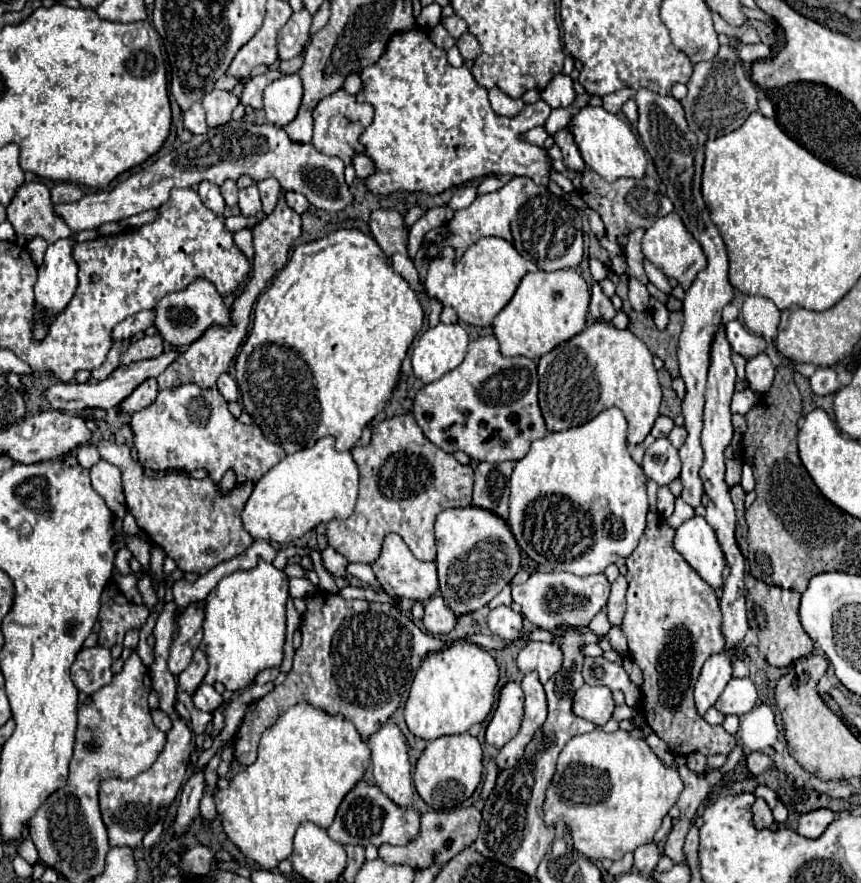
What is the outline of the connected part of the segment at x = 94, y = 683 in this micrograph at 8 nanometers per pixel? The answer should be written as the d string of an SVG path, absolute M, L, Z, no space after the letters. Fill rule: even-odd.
M100 645L82 649L72 665L72 681L82 693L92 695L94 691L110 685L114 677L110 667L112 667L110 649Z

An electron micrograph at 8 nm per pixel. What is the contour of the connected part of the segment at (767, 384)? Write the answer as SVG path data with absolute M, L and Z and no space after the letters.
M760 353L748 359L746 381L748 381L748 389L752 389L760 397L764 397L770 391L772 381L774 381L774 365L766 353Z

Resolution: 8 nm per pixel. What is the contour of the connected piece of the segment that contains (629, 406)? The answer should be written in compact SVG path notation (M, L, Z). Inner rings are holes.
M604 321L592 323L568 343L552 349L538 361L540 409L548 431L564 431L584 425L604 409L618 407L628 421L628 443L642 443L660 415L658 409L662 401L652 359L650 349L636 335L628 329L616 329ZM594 389L600 389L596 405Z

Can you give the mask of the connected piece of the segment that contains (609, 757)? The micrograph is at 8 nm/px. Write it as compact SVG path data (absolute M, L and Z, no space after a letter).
M594 729L592 733L572 737L562 749L556 775L546 791L544 821L546 825L566 827L566 831L572 835L574 849L584 853L586 857L618 861L624 857L624 853L640 847L640 843L648 843L654 839L654 833L662 825L662 819L668 815L670 807L678 801L682 789L684 783L678 775L678 769L666 767L644 739L632 737L628 731L622 729L614 733Z

